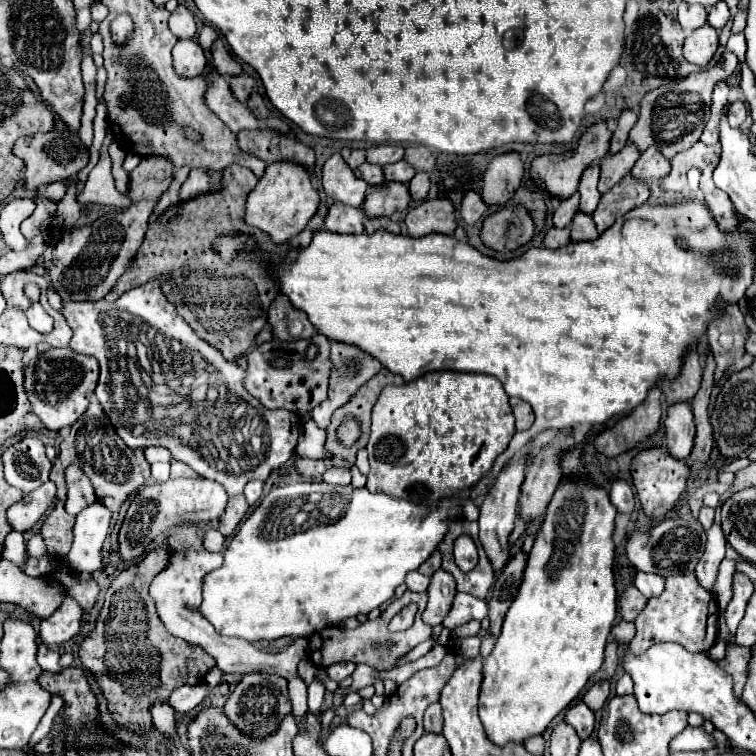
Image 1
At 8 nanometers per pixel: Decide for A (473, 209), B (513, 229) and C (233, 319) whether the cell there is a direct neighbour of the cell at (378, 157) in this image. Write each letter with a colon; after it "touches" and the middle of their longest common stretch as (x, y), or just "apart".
A: apart
B: apart
C: apart

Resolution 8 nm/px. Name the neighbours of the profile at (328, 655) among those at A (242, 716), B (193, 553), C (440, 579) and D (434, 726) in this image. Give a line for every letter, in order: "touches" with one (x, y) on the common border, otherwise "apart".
A: apart
B: touches (307, 647)
C: touches (427, 600)
D: apart

